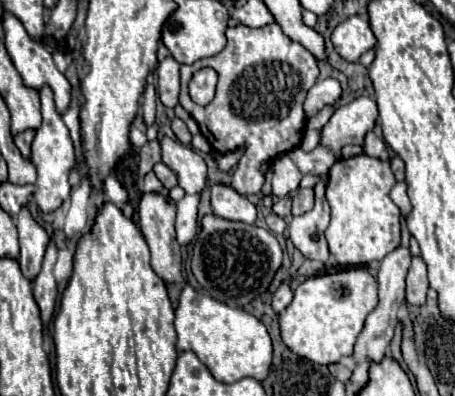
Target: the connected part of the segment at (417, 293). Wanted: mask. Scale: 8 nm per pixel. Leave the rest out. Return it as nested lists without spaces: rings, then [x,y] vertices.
[[[420,256],[412,258],[408,276],[406,276],[406,300],[408,304],[424,304],[428,292],[428,268]]]

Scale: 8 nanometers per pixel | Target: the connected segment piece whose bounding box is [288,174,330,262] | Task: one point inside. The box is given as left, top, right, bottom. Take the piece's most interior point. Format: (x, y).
(307, 231)

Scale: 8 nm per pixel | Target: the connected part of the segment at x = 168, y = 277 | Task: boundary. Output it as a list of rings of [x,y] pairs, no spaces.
[[[144,192],[138,206],[140,216],[140,228],[146,236],[150,254],[152,254],[152,268],[166,280],[166,282],[180,282],[180,244],[176,240],[176,202],[162,192]]]

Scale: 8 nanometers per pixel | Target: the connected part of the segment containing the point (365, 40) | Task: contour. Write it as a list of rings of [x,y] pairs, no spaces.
[[[363,15],[350,16],[340,22],[332,32],[332,44],[336,52],[348,62],[358,62],[358,58],[376,44],[370,24],[364,19],[366,18]]]

